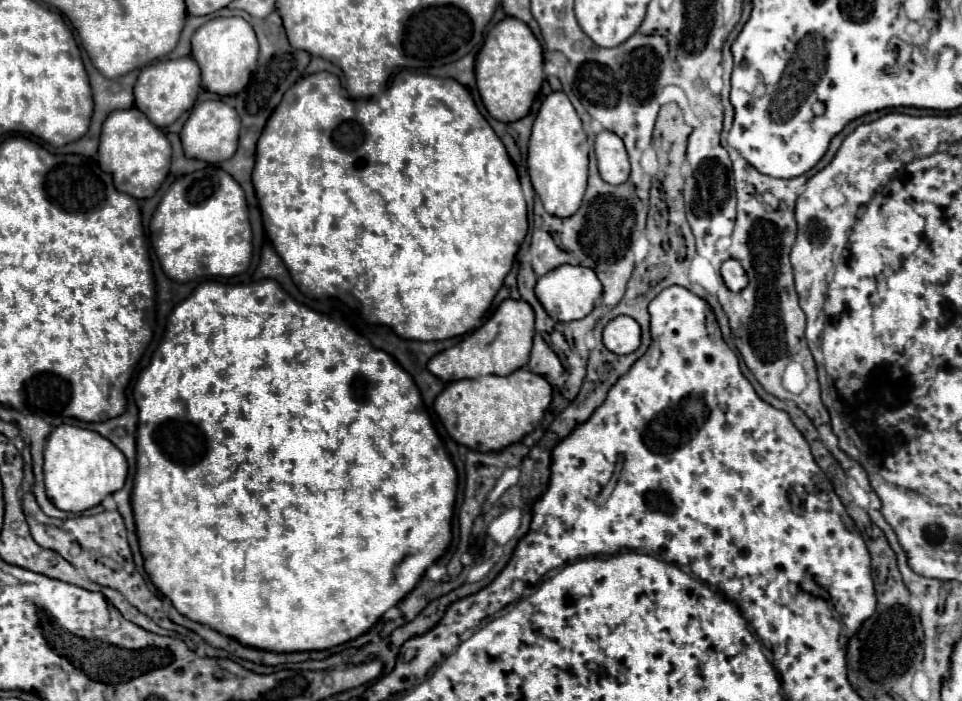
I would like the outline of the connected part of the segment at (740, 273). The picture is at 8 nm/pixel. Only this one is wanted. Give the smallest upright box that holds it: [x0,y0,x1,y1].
[722,259,748,293]

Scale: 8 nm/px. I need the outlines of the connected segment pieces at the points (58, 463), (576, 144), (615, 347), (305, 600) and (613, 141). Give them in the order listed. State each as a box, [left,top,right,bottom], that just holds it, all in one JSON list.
[[44,423,126,513],[528,91,588,219],[604,315,640,355],[130,279,456,651],[596,131,630,185]]

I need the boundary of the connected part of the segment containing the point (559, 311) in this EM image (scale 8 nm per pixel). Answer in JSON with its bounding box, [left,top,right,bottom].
[536,265,604,321]

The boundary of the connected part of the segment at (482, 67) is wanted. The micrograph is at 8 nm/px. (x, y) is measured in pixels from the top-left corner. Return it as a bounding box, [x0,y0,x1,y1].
[476,17,544,121]

